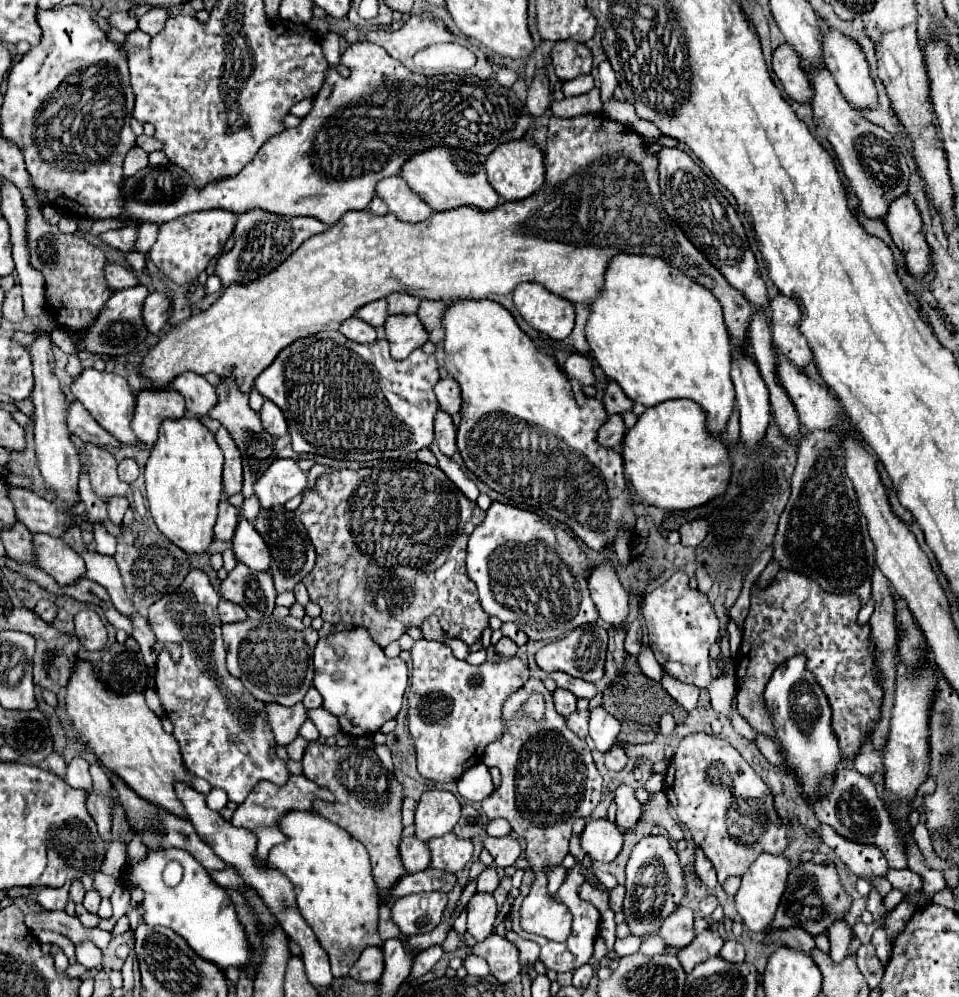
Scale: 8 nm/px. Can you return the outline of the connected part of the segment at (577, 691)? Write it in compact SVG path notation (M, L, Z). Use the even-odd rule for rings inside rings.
M553 672L551 678L557 682L557 686L573 692L577 698L595 698L597 694L597 686L593 682L585 682L585 680L579 680L579 678L571 678L567 674L561 674L561 672Z

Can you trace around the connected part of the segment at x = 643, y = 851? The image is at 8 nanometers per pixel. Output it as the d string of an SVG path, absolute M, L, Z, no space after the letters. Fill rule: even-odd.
M647 836L639 840L627 862L623 900L623 914L631 936L645 938L647 934L655 934L661 928L663 920L679 908L681 898L685 896L685 886L687 882L683 876L683 868L669 840L665 836Z

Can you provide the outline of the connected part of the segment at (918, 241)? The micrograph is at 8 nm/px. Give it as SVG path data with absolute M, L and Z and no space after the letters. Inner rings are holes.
M909 194L899 196L889 204L887 214L883 216L883 222L893 238L893 242L899 246L899 250L905 256L907 270L913 276L931 278L931 262L929 262L929 246L925 242L925 236L921 232L921 216L919 210Z

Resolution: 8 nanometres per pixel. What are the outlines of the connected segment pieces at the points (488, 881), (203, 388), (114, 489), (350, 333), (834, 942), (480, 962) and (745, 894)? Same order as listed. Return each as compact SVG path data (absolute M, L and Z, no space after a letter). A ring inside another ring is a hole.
M487 868L485 872L479 874L479 878L477 878L477 890L479 892L495 892L497 886L499 886L499 876L493 868Z
M183 372L171 384L187 400L187 416L205 416L217 404L217 390L203 376Z
M85 444L85 454L81 454L81 462L89 460L89 476L91 486L101 498L113 498L113 496L125 496L127 490L131 490L129 484L123 484L117 476L117 460L99 446Z
M351 318L347 322L341 324L339 332L343 332L349 340L353 342L359 342L359 344L371 344L377 340L377 334L375 334L375 328L359 318Z
M837 920L829 932L827 932L829 940L831 940L831 960L835 964L839 964L839 960L843 960L847 956L847 948L851 942L851 928L847 926L845 920Z
M469 956L463 964L467 968L469 974L475 974L475 976L487 976L489 974L489 968L487 968L487 962L479 956Z
M773 854L757 856L757 860L745 870L745 874L741 876L739 892L735 894L735 910L749 930L761 932L773 920L779 900L783 896L783 888L787 884L789 870L791 868L789 868L789 862L785 860L785 856L773 856Z

